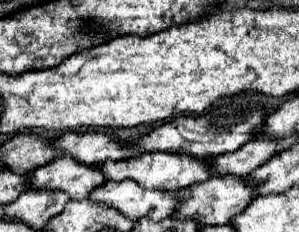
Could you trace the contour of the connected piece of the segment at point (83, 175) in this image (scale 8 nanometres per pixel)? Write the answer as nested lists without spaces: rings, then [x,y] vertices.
[[[68,155],[64,159],[54,159],[48,165],[36,169],[30,179],[30,189],[50,189],[50,191],[64,191],[70,199],[86,199],[92,187],[98,187],[106,179],[96,171],[96,167],[76,167]]]

